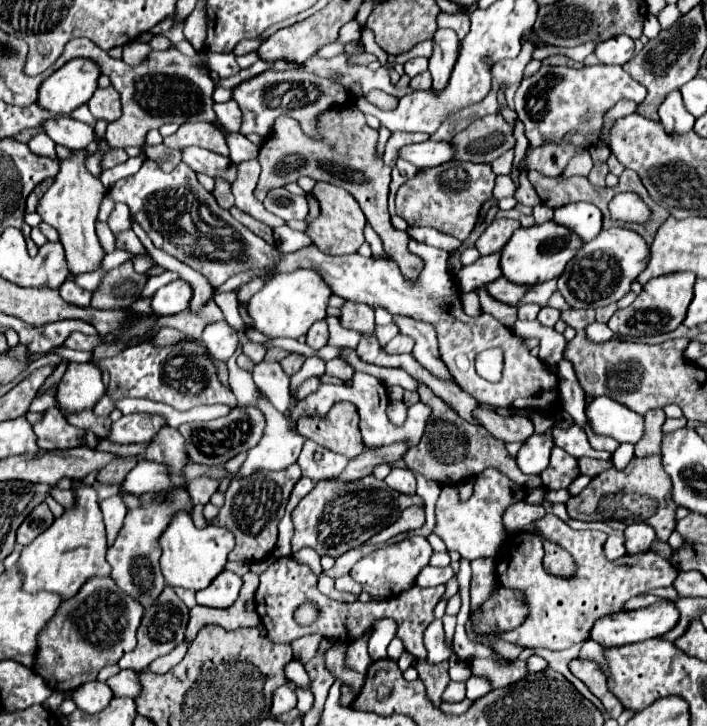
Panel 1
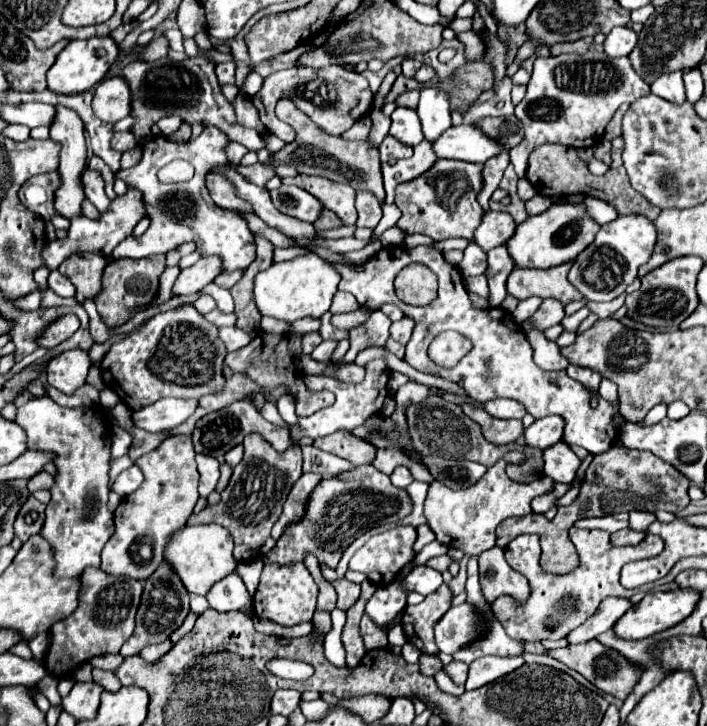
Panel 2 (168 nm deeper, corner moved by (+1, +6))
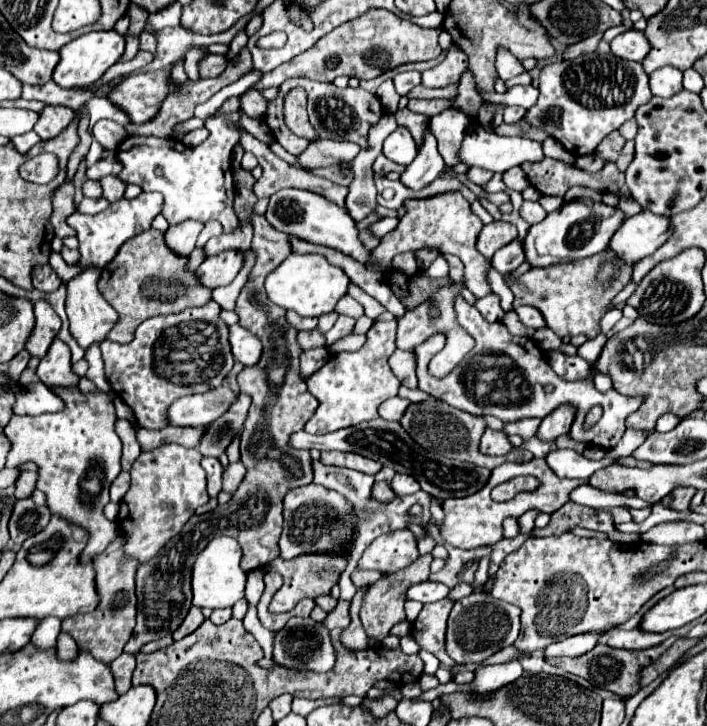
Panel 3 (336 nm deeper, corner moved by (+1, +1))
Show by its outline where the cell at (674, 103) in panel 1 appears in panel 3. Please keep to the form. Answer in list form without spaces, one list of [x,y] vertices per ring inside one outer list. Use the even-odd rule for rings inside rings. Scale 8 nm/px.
[[[667,66],[667,68],[659,68],[653,74],[649,74],[649,88],[653,92],[653,96],[661,96],[661,98],[671,98],[673,94],[677,94],[679,90],[683,90],[681,86],[681,70]]]

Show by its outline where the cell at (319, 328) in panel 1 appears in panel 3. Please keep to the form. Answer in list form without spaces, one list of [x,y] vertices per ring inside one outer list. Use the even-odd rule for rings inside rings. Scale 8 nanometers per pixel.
[[[313,348],[305,350],[301,354],[301,380],[307,380],[311,374],[315,374],[329,358],[327,348]]]

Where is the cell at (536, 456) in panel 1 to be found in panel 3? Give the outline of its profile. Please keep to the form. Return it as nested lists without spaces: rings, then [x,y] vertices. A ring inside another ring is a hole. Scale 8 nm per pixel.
[[[557,406],[539,426],[537,430],[537,436],[545,442],[549,440],[555,440],[557,436],[561,434],[567,434],[573,420],[575,420],[575,414],[577,414],[577,408],[575,406]]]

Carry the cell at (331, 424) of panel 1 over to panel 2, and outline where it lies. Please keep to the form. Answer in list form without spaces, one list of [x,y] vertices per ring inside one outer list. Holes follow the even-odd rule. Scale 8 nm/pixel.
[[[337,431],[335,435],[327,435],[321,439],[315,439],[313,445],[317,449],[323,449],[327,453],[333,453],[337,457],[343,457],[351,461],[353,465],[369,465],[375,457],[373,445],[361,437],[355,437],[351,431]]]

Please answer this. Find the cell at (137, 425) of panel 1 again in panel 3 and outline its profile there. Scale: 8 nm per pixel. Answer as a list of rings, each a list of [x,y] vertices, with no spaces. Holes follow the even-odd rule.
[[[219,386],[219,388],[207,390],[205,394],[179,398],[169,408],[169,424],[207,426],[209,422],[223,416],[235,400],[237,400],[237,394],[229,386]]]

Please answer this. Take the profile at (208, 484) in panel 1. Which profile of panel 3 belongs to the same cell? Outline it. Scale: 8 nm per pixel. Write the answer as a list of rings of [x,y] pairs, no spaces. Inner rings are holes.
[[[203,458],[201,466],[207,472],[207,492],[209,492],[211,498],[215,498],[221,492],[223,466],[221,466],[221,462],[217,458]]]

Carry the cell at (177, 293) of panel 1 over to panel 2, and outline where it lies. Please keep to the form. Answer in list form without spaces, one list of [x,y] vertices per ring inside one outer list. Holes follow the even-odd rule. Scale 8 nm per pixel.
[[[203,257],[195,265],[183,269],[179,273],[179,277],[173,285],[173,295],[175,297],[195,295],[205,285],[209,285],[219,273],[221,273],[221,261],[217,261],[217,257]]]

